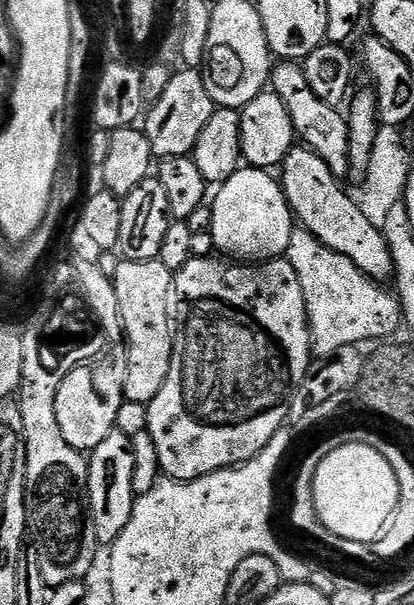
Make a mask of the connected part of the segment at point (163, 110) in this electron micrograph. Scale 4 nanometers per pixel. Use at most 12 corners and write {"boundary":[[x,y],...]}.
{"boundary":[[203,74],[167,78],[145,114],[159,160],[190,155],[217,109]]}

